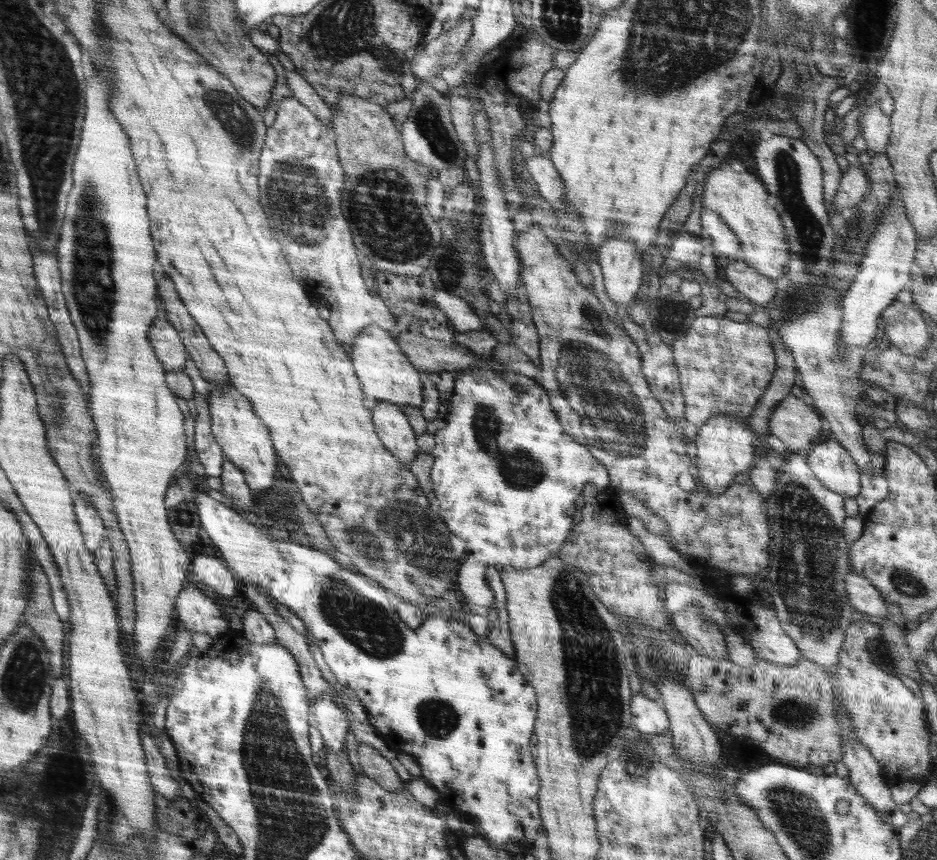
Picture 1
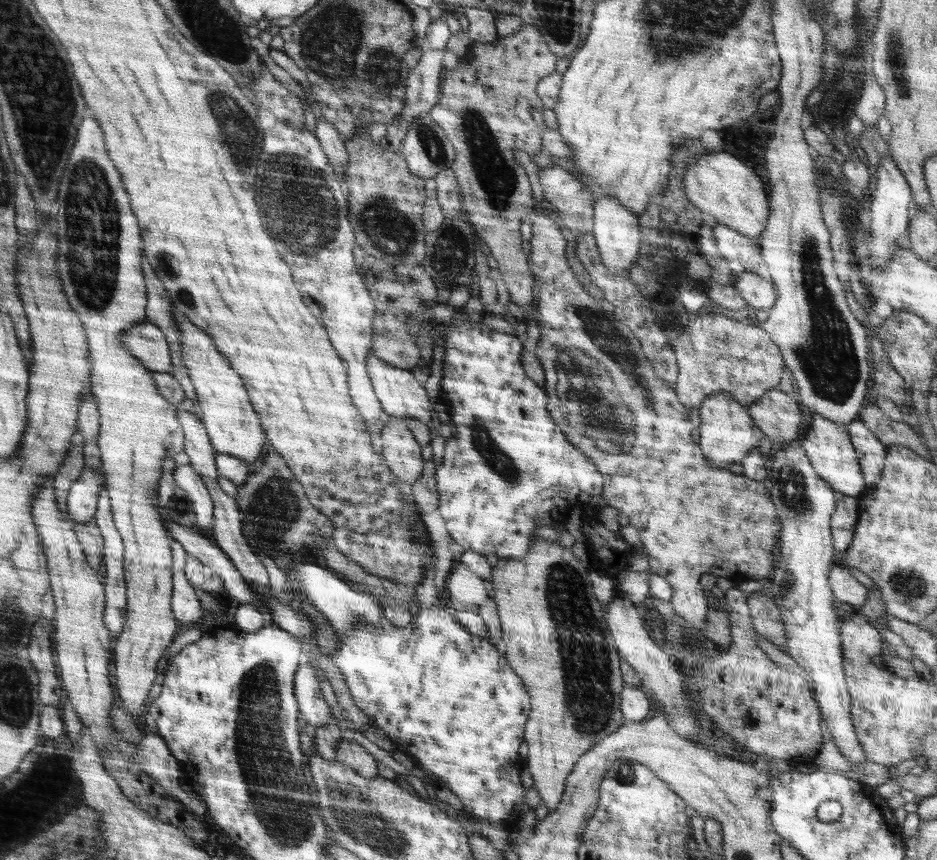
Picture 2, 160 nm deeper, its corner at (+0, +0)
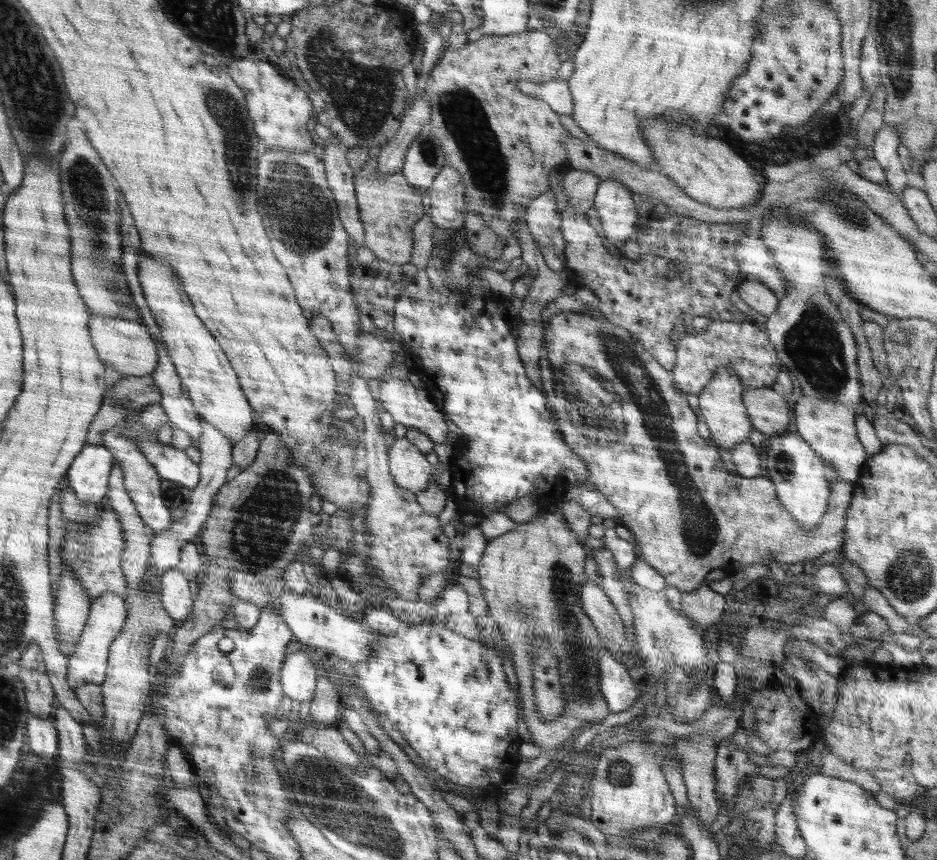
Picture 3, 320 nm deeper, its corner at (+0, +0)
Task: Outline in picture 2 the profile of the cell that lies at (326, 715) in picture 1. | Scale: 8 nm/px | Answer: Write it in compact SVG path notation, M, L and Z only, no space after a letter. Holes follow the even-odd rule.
M312 664L299 666L295 674L295 699L299 703L300 714L312 726L326 726L332 717L331 709L318 686L319 673Z

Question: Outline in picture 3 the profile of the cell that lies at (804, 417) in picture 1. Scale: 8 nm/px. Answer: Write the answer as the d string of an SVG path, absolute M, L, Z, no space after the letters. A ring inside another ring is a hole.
M754 388L743 392L743 403L752 426L772 437L787 432L790 401L789 396L782 396L771 388Z

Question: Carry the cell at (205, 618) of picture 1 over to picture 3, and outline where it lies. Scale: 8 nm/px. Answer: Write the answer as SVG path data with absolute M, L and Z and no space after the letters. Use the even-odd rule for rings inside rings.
M176 568L167 570L161 576L160 600L165 611L170 616L176 616L176 620L185 619L193 605L188 581L187 576Z

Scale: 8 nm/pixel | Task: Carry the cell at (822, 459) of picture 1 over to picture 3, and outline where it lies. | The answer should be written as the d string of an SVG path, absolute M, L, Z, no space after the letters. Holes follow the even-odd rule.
M802 395L794 403L794 422L797 433L805 440L806 444L820 456L824 464L833 466L838 474L838 479L844 479L851 485L860 478L862 467L867 461L864 446L855 429L855 415L857 411L842 403L833 403L827 400L811 399Z

